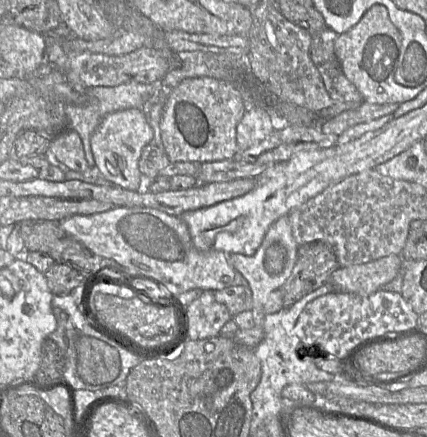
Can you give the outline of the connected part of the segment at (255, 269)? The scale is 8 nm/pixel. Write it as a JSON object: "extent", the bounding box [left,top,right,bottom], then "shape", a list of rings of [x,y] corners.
{"extent":[227,215,299,349],"shape":[[[285,215],[276,220],[269,227],[255,254],[251,256],[239,253],[227,254],[232,267],[237,272],[241,273],[247,280],[249,288],[252,291],[253,299],[253,307],[251,311],[253,313],[254,326],[250,329],[239,328],[233,336],[232,340],[234,342],[255,349],[264,339],[264,305],[269,294],[272,291],[279,289],[291,275],[297,261],[298,248],[299,244],[293,236],[289,215]]]}

